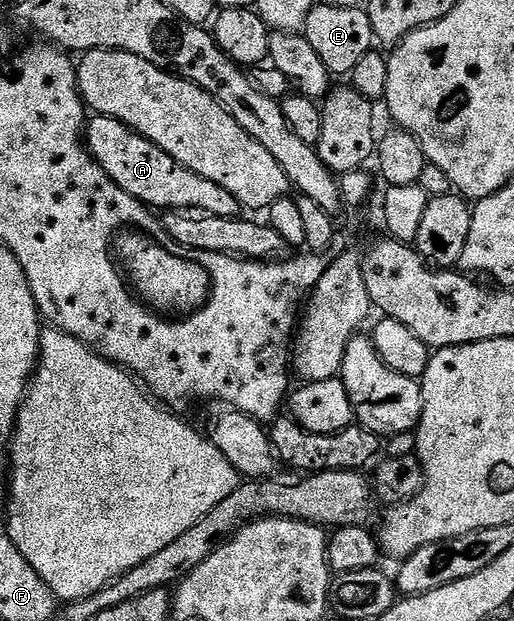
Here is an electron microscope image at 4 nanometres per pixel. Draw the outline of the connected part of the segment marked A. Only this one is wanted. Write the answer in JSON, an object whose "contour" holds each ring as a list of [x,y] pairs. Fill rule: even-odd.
{"contour":[[[93,115],[88,118],[83,134],[85,147],[90,157],[103,167],[103,171],[127,195],[139,199],[154,211],[182,209],[191,207],[199,211],[207,211],[211,215],[235,217],[242,212],[243,207],[231,195],[231,191],[223,191],[219,183],[211,183],[203,179],[203,175],[195,175],[195,171],[185,169],[177,164],[167,151],[155,147],[143,135],[139,135],[122,121],[113,117]]]}

